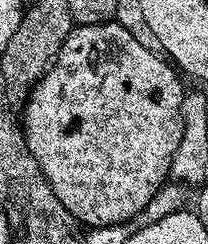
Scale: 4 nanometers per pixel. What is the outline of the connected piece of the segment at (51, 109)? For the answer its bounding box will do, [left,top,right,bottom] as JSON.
[24,20,184,228]

